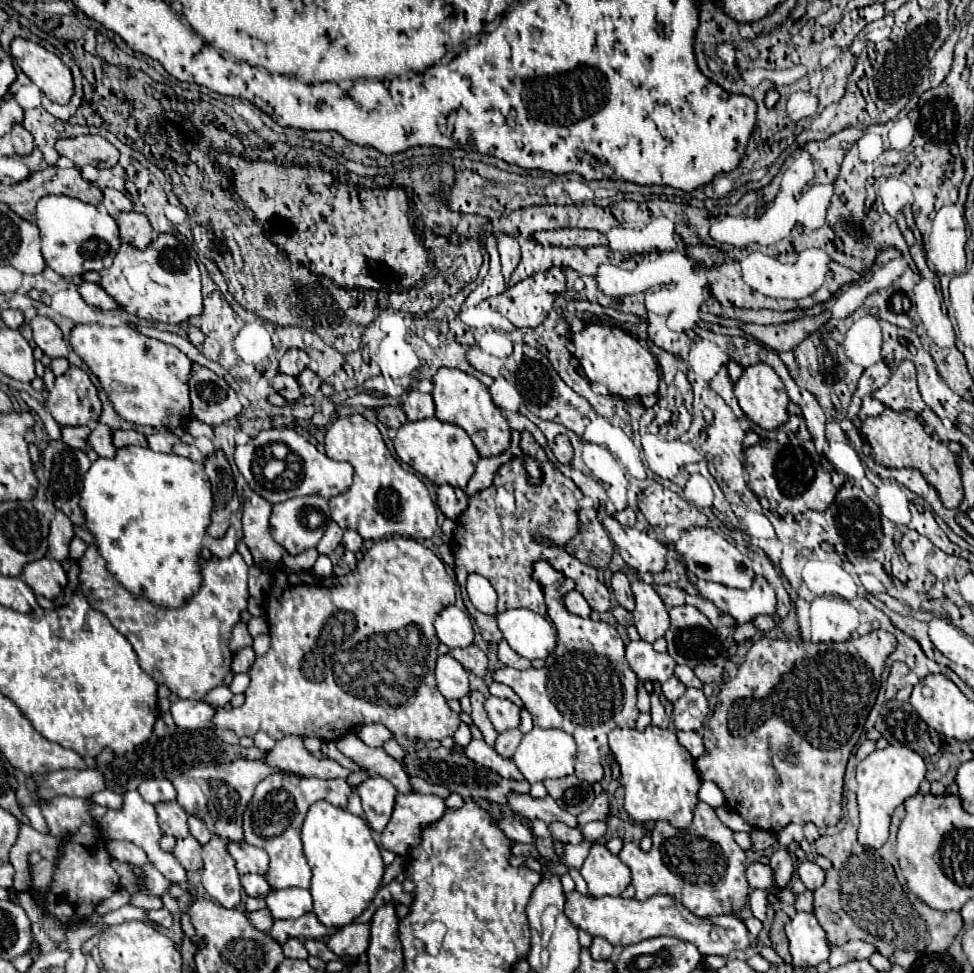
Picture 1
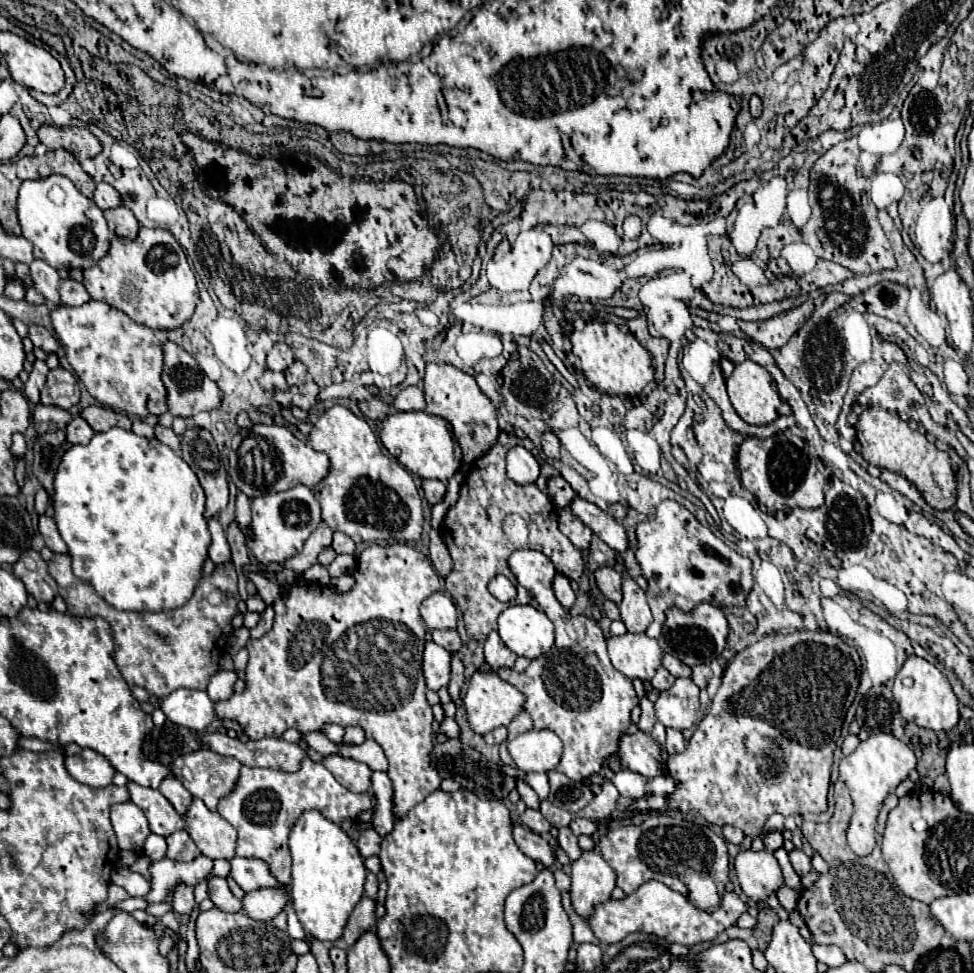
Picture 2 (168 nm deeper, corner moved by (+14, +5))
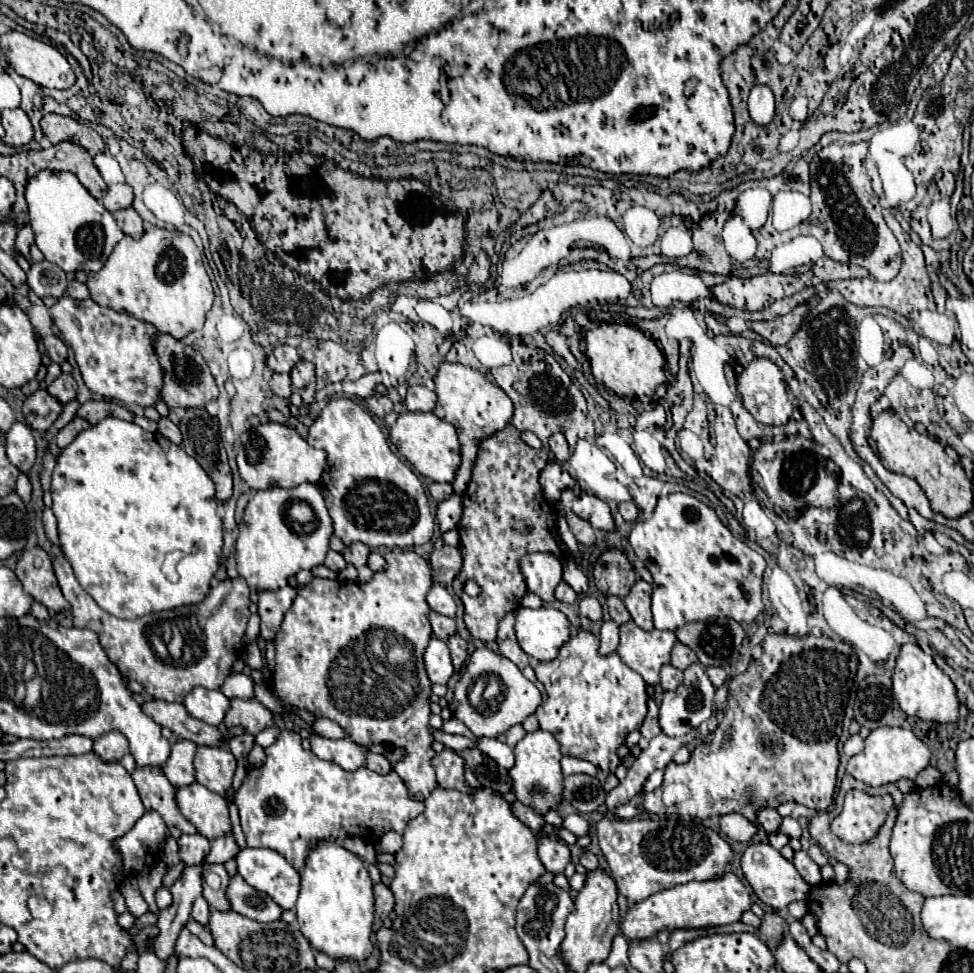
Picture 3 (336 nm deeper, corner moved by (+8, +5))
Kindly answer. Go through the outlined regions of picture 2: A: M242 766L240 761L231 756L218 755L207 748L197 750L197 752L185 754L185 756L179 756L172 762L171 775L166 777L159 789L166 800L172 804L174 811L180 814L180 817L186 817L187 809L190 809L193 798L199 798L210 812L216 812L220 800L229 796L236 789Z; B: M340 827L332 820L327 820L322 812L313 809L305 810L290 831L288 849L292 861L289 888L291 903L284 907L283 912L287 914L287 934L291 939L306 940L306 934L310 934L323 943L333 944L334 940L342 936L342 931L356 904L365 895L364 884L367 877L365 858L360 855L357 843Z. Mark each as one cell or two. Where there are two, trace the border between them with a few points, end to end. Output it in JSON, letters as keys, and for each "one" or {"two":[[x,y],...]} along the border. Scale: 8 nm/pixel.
{"A":{"two":[[171,776],[174,776],[193,797]]},"B":{"two":[[291,903],[301,926],[307,933]]}}

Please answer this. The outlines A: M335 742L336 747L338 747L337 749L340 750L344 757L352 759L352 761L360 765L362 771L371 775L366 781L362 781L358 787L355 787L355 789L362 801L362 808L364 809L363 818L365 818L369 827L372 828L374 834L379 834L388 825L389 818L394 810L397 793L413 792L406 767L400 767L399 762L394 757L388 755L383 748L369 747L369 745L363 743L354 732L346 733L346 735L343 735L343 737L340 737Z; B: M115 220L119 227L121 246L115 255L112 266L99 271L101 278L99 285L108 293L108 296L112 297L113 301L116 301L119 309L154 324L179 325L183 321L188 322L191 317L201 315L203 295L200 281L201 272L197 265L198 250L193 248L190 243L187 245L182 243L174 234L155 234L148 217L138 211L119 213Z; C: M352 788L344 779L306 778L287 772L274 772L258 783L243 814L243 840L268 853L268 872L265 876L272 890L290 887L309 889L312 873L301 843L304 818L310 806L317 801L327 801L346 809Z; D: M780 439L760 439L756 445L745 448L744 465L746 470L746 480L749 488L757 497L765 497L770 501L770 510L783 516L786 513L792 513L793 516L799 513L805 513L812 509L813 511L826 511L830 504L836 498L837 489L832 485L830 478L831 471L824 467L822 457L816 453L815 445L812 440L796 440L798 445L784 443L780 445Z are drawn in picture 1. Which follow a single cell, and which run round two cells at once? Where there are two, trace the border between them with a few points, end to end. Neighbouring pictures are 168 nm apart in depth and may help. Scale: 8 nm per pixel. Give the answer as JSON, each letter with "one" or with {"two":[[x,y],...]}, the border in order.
{"A":{"two":[[371,776],[376,774],[383,776],[398,791]]},"B":{"two":[[155,234],[147,244],[147,247],[142,249],[129,242],[121,242]]},"C":"one","D":"one"}

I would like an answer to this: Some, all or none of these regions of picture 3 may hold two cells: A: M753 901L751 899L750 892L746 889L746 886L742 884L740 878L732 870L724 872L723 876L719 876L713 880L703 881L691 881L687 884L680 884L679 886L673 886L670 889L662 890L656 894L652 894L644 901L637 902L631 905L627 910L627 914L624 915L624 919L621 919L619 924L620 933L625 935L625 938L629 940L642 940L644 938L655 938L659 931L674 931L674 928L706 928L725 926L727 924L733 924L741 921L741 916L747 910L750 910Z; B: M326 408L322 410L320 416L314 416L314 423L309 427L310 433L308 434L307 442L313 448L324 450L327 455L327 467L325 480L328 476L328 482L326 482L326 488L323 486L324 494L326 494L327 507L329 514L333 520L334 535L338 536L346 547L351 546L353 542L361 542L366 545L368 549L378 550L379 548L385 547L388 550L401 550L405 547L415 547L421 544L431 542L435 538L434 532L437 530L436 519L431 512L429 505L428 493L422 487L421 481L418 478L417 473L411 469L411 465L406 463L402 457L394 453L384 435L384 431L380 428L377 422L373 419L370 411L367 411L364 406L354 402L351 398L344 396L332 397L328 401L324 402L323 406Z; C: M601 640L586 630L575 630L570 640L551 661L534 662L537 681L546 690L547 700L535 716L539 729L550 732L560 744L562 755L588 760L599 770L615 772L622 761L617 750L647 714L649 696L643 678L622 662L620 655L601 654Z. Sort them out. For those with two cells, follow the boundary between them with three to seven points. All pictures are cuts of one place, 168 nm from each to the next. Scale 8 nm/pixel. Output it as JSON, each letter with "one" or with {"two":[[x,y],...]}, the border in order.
{"A":"one","B":"one","C":"one"}

